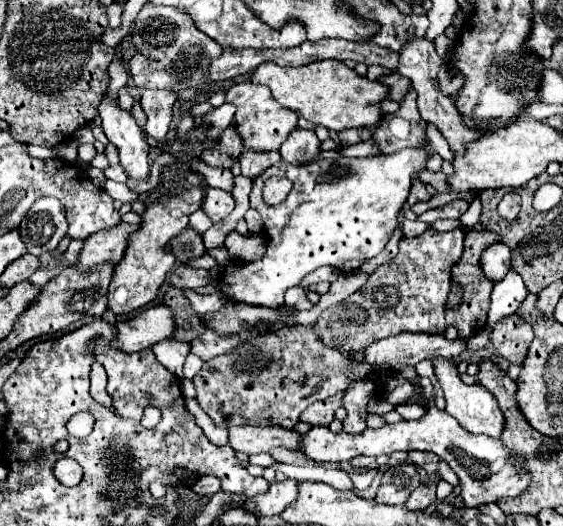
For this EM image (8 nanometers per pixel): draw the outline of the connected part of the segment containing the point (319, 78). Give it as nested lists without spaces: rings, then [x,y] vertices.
[[[325,59],[303,67],[281,67],[277,63],[261,63],[253,77],[253,83],[271,89],[273,99],[285,109],[301,113],[313,125],[323,125],[331,131],[345,131],[353,127],[377,127],[383,119],[381,101],[389,97],[389,87],[381,81],[369,81],[345,67],[341,61]]]

